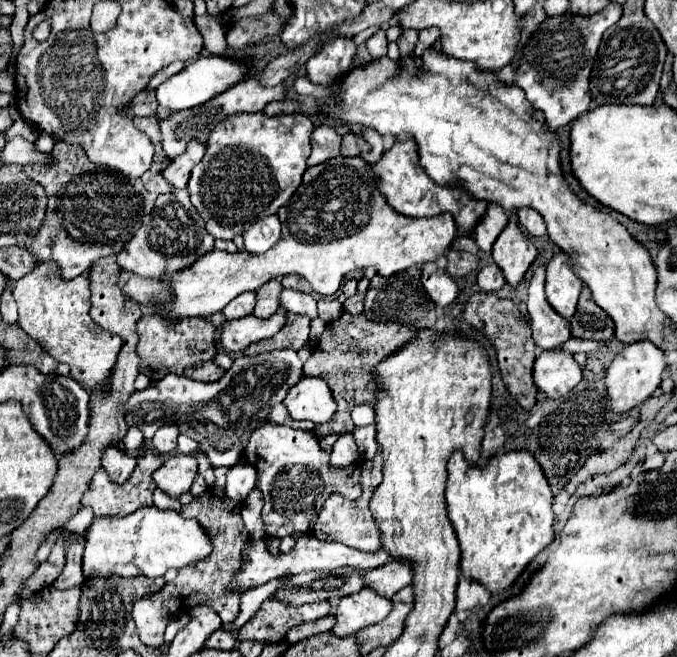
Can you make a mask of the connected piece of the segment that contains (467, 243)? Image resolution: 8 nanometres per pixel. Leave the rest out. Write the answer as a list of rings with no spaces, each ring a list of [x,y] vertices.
[[[461,233],[461,235],[455,239],[453,249],[461,249],[461,251],[469,251],[469,253],[479,253],[479,247],[477,247],[473,235],[467,235],[467,233],[465,233],[465,235]]]

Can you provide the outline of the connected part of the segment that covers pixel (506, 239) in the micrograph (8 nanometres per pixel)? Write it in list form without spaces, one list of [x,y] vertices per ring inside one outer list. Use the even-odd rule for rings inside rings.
[[[515,213],[509,215],[509,223],[505,225],[503,233],[493,243],[491,255],[493,255],[495,263],[501,267],[503,275],[511,287],[515,287],[523,279],[525,271],[537,257],[537,249],[531,243],[531,239],[525,237],[525,233],[521,231]]]

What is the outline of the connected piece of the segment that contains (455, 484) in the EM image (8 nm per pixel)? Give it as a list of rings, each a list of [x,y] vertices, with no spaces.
[[[511,449],[487,459],[485,467],[477,467],[463,457],[463,451],[453,451],[449,457],[449,479],[445,489],[447,513],[455,525],[461,545],[461,573],[467,579],[483,583],[491,593],[505,591],[525,571],[525,567],[553,541],[553,491],[549,481],[527,449]]]

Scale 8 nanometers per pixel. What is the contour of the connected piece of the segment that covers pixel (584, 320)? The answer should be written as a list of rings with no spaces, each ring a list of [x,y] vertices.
[[[587,285],[581,291],[577,311],[569,323],[571,323],[571,335],[577,339],[609,341],[615,335],[611,317],[599,305],[595,305],[591,297],[591,289],[587,289]]]

